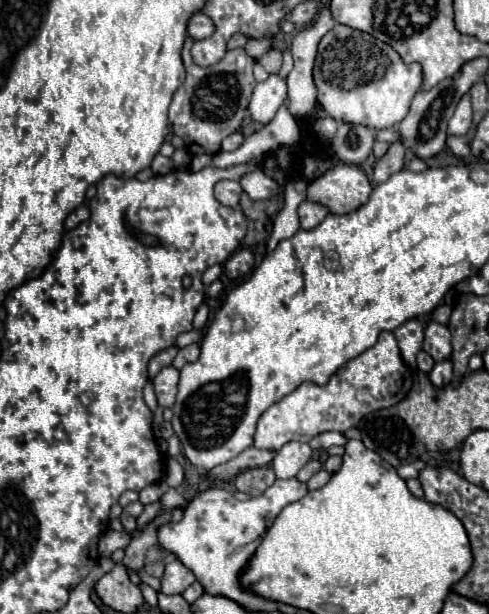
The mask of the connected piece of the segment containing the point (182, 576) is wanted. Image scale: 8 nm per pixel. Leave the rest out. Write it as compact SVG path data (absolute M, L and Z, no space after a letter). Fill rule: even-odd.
M175 559L165 565L165 573L163 573L161 583L163 583L161 591L167 595L183 593L191 583L195 583L195 575L179 559Z

